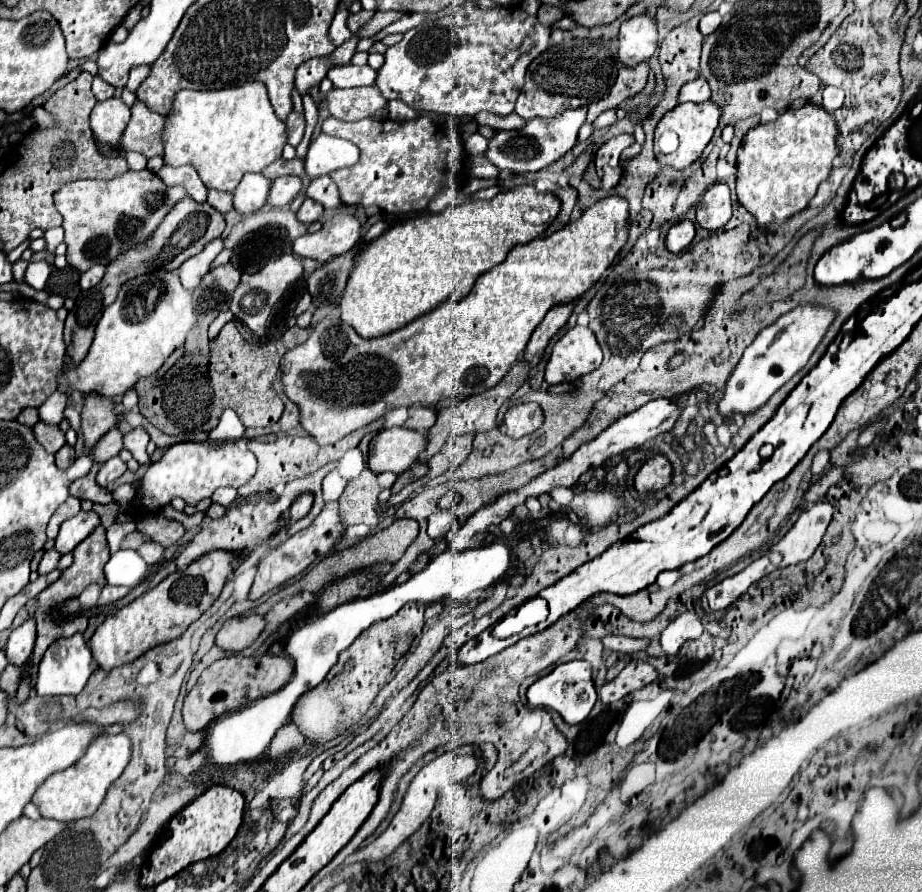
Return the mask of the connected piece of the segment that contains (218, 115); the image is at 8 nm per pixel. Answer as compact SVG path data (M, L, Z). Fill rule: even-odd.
M249 82L235 88L221 90L181 90L175 96L173 110L167 116L165 126L165 156L163 160L171 166L193 164L207 188L233 192L241 182L241 176L247 172L261 172L265 166L275 162L281 156L283 146L287 144L285 122L277 120L267 90L263 84Z

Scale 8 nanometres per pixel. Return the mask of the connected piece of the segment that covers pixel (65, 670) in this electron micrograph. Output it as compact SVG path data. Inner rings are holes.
M75 634L71 638L61 638L57 642L53 642L43 660L39 662L39 676L37 676L37 694L39 696L49 696L49 694L79 694L89 676L93 674L95 666L93 666L93 656L89 646L85 644L83 634Z

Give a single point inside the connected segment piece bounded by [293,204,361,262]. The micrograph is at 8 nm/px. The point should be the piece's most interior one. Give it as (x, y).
(342, 231)

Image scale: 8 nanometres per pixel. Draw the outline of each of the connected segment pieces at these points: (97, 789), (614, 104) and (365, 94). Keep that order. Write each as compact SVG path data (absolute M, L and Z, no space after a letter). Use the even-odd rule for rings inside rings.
M103 734L101 738L93 740L93 744L87 748L87 752L77 760L71 768L65 772L57 772L49 776L35 792L33 804L39 808L43 818L53 818L59 822L75 822L87 816L93 816L93 812L101 806L105 800L105 794L109 786L121 776L125 766L129 764L131 754L131 740L129 736L121 734Z
M639 64L635 68L625 68L622 65L619 68L619 76L617 76L611 92L603 100L593 102L589 106L587 122L593 122L599 114L603 114L607 110L613 110L613 108L619 108L621 102L637 96L647 84L647 74L649 74L649 64Z
M363 86L349 90L333 88L327 94L327 108L331 116L339 120L357 122L363 118L371 118L373 114L387 108L387 100L381 96L377 86Z

